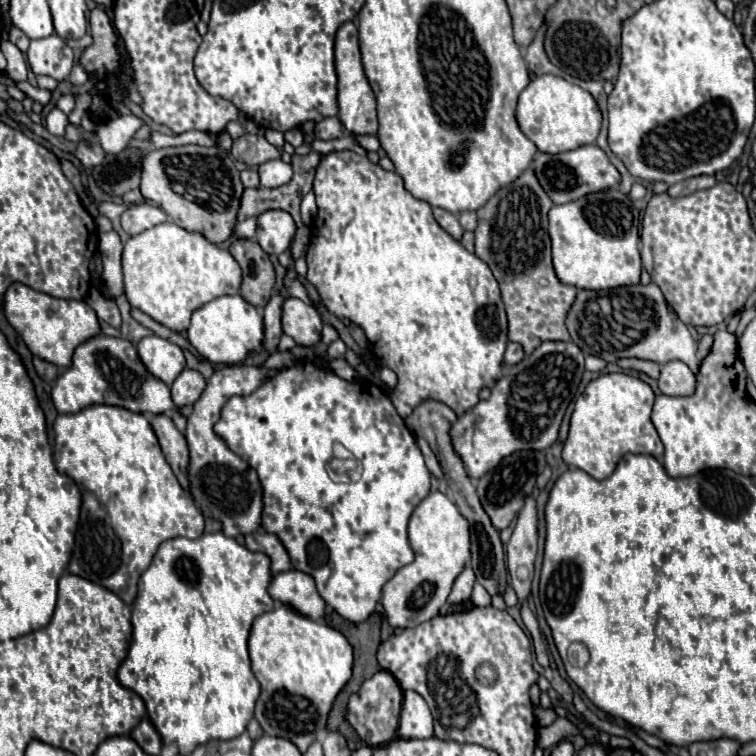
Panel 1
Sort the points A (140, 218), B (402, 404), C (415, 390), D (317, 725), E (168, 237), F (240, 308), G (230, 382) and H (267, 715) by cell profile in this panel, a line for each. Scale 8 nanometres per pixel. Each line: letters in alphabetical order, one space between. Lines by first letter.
A
B C
D H
E
F
G

